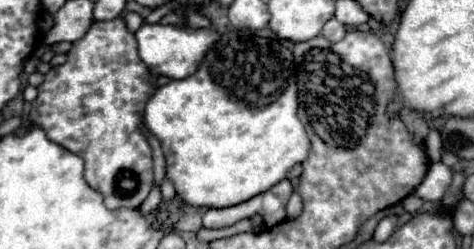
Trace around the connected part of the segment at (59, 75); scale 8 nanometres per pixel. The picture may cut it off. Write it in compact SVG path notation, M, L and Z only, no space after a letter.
M95 21L87 35L73 43L67 53L67 63L53 67L45 81L39 85L39 95L31 103L31 121L41 125L47 137L71 153L83 157L85 179L105 199L105 207L115 209L137 209L153 189L153 159L151 147L141 133L141 113L147 99L155 91L155 77L149 73L145 63L137 55L135 35L127 31L125 21Z

